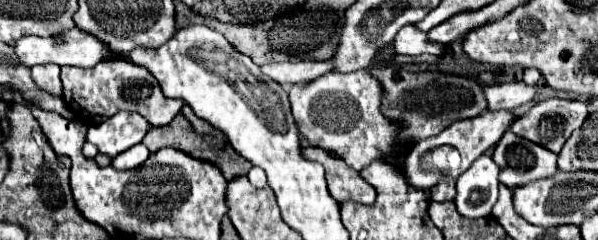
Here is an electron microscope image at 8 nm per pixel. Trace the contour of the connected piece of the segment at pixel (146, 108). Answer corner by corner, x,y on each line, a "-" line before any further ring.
112,60
100,62
92,68
76,68
76,66
62,66
62,84
64,84
64,102
72,108
72,112
86,122
88,126
100,124
102,120
114,116
120,110
132,110
142,114
152,126
166,126
172,118
182,110
182,100
166,98
160,90
156,78
128,60

